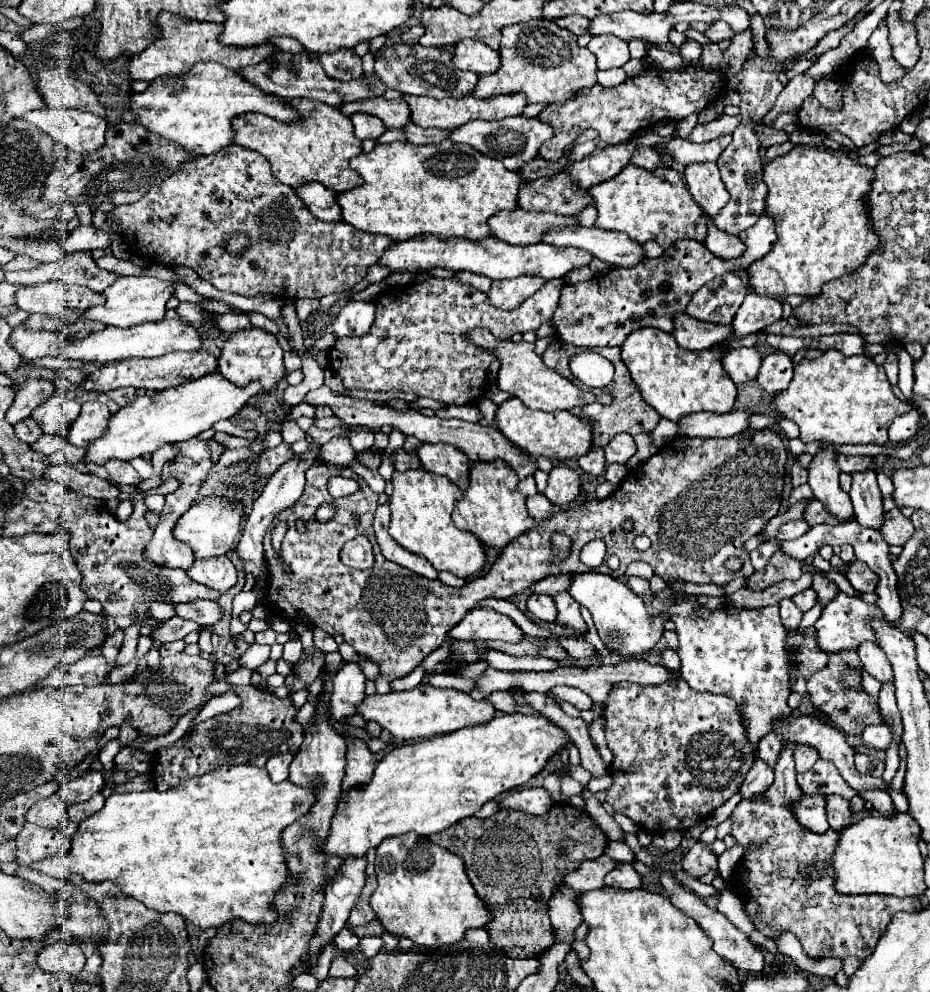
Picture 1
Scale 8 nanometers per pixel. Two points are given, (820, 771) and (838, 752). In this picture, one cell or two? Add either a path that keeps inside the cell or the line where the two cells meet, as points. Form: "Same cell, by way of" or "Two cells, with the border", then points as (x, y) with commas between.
Two cells, with the border (819, 758), (833, 761), (834, 765), (836, 765), (836, 767), (839, 769), (840, 775), (842, 775), (842, 777), (857, 792)

